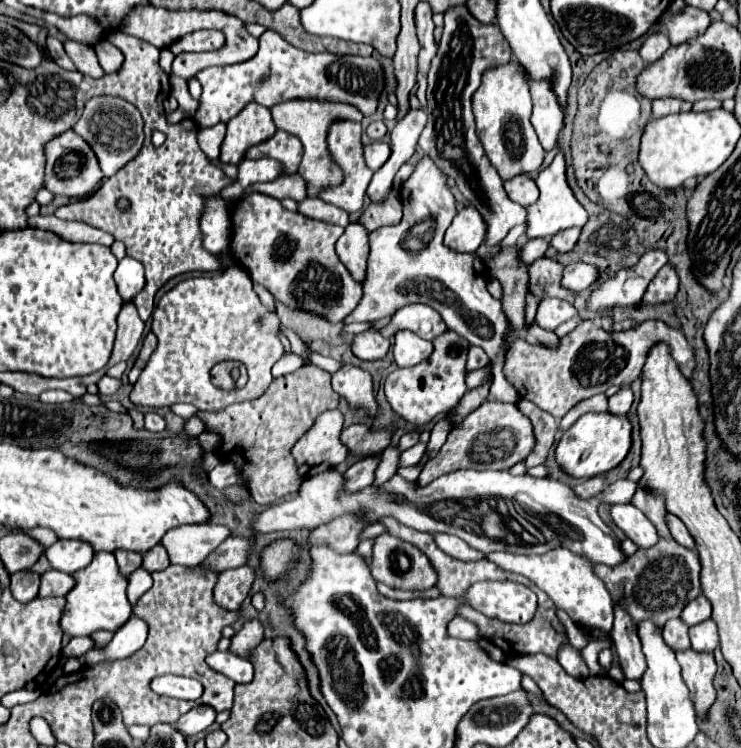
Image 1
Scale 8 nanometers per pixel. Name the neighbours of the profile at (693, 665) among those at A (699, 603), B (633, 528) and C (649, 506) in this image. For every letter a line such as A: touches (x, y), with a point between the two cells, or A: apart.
A: apart
B: apart
C: apart

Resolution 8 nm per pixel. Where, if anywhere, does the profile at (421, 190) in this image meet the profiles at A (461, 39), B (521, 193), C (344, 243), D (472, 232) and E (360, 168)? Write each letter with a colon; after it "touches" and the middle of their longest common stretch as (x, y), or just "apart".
A: touches (437, 166)
B: apart
C: touches (367, 258)
D: touches (448, 246)
E: apart

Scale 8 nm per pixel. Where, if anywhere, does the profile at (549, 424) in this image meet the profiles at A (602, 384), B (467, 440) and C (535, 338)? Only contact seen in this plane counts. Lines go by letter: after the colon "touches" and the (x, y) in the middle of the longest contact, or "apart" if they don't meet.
A: touches (540, 408)
B: touches (532, 429)
C: apart

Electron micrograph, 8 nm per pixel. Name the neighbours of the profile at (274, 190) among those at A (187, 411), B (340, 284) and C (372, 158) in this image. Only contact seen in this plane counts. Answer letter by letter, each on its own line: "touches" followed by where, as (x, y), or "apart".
A: apart
B: touches (263, 194)
C: apart

